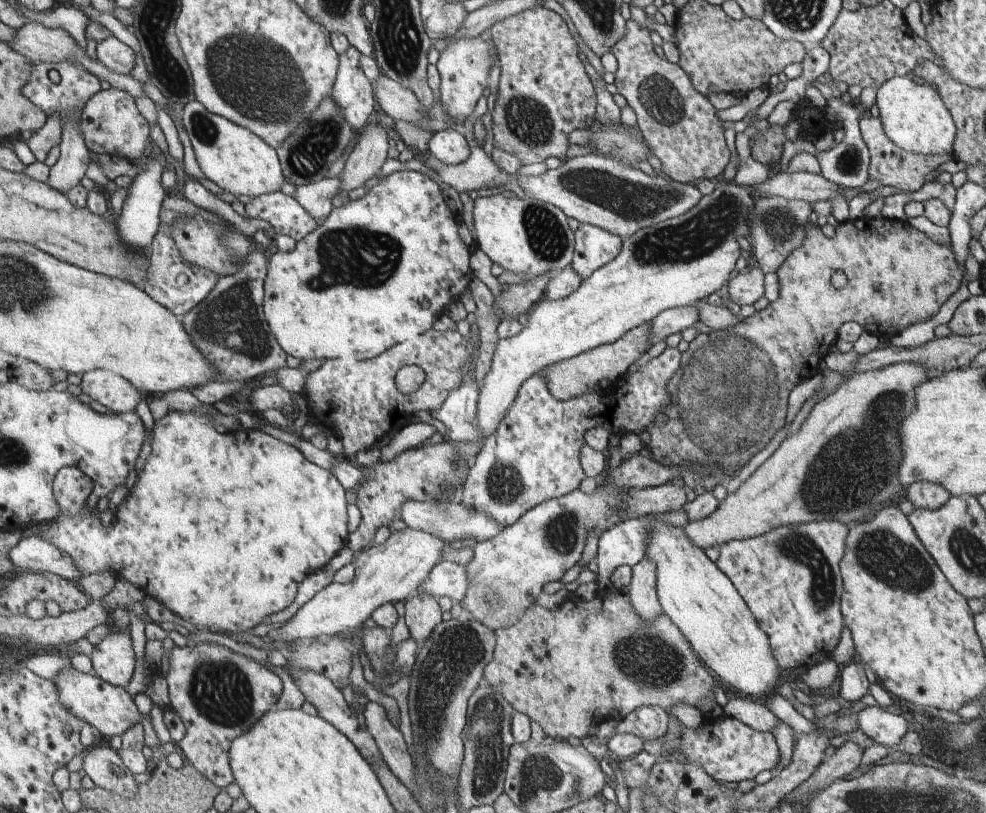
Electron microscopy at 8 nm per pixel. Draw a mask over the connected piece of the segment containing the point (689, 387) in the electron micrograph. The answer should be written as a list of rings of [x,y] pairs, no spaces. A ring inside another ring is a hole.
[[[867,218],[862,221],[851,220],[840,223],[836,226],[836,236],[834,238],[826,238],[821,232],[821,226],[814,226],[811,222],[807,223],[806,239],[801,248],[794,250],[782,264],[782,267],[776,272],[780,279],[780,297],[776,302],[770,302],[765,310],[757,312],[750,318],[742,319],[742,321],[730,328],[722,331],[712,331],[710,334],[699,334],[693,338],[690,348],[684,352],[681,359],[680,371],[670,380],[669,393],[671,396],[671,406],[665,407],[660,412],[649,428],[651,434],[651,443],[647,446],[652,452],[653,459],[660,461],[662,465],[676,465],[681,468],[681,480],[685,487],[696,492],[696,495],[702,495],[712,490],[718,484],[726,484],[738,474],[746,464],[750,464],[750,460],[754,460],[754,456],[758,456],[758,452],[770,444],[778,432],[782,432],[782,428],[786,428],[786,424],[790,424],[790,392],[802,380],[798,380],[798,358],[800,358],[800,370],[804,370],[804,358],[806,358],[806,350],[810,354],[820,354],[824,358],[832,353],[838,339],[840,326],[849,321],[855,321],[863,331],[867,331],[872,335],[882,339],[890,339],[910,326],[931,320],[944,307],[945,303],[954,295],[962,285],[966,270],[962,271],[958,267],[956,257],[950,245],[942,246],[942,244],[934,243],[926,236],[913,228],[907,221],[886,221],[884,218]],[[835,270],[842,270],[848,277],[848,284],[844,288],[834,288],[832,285],[832,274]],[[796,336],[800,336],[798,346],[802,348],[802,352],[796,352]]]

